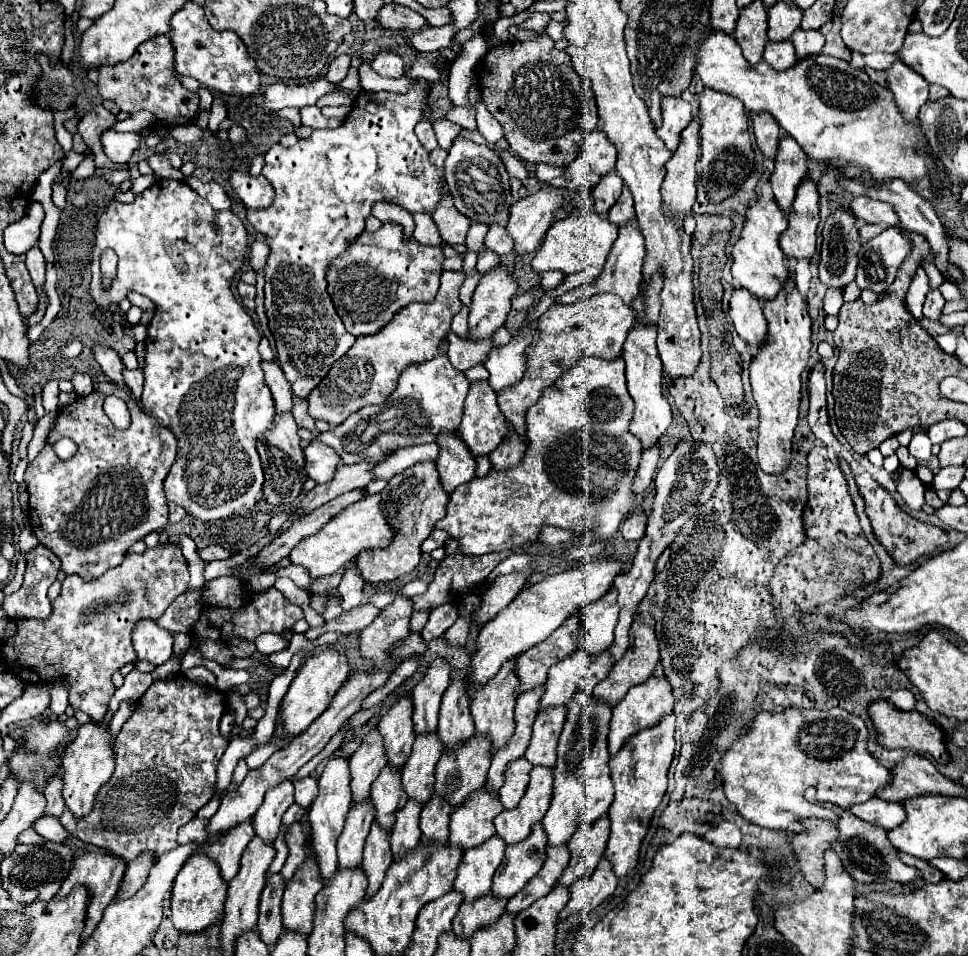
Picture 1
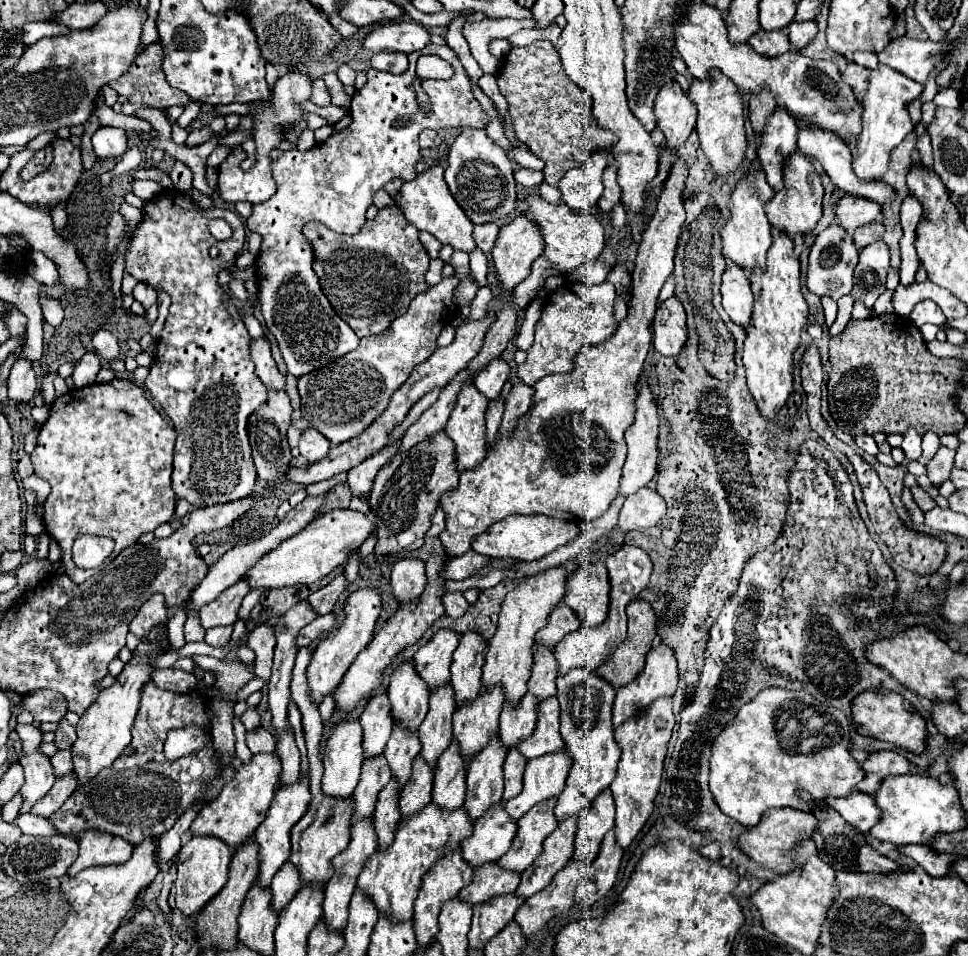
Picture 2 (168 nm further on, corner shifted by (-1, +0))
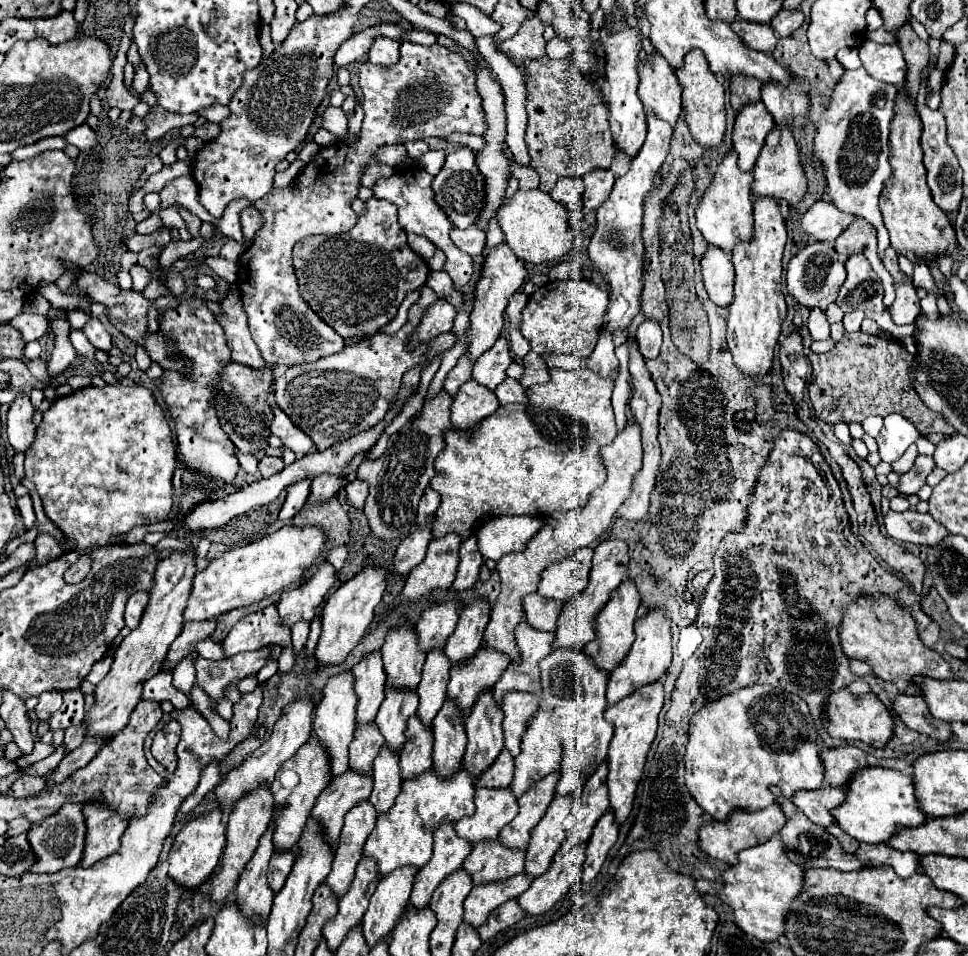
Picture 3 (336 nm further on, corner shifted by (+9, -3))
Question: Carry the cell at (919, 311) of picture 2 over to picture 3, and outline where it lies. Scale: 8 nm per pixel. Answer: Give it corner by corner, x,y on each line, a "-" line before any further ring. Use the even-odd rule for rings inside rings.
888,247
886,255
884,255
884,267
896,285
896,301
890,305
890,313
892,313
894,323
898,323
898,325
916,323
916,319
922,315
920,299
916,295
913,279
908,279
908,276
900,270
898,253
892,247

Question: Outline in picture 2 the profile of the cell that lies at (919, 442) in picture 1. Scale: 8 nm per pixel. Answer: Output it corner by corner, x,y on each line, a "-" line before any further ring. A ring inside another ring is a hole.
906,430
906,434
902,434
904,440
902,440
902,452
908,460
918,460
920,454
922,454
922,448
920,448
920,434
916,430

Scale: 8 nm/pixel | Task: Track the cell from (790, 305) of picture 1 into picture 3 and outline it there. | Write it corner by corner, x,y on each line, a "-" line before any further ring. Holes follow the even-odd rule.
754,199
754,239
740,243
732,251
736,269
734,301
728,315
728,349
738,371
746,377
766,377
772,371
774,347
780,337
782,319
786,317
786,301
780,287
782,281
782,253
786,245
786,225
780,207
774,199

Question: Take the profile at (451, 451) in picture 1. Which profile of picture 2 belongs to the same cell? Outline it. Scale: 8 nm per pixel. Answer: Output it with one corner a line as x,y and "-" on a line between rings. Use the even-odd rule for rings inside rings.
466,384
462,388
462,392
458,394
456,406
450,414
446,428
444,428
446,434
452,438
452,442
456,444
458,470
474,468
486,456
486,408
488,408
488,400
486,400
484,394
478,394
478,388
474,384

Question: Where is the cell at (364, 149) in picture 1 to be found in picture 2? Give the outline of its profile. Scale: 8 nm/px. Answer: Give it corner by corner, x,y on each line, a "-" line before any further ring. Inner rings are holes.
430,44
418,52
410,54
410,66
404,74
386,74
378,72
374,68
368,70
368,82
362,90
358,90
352,98
350,106
352,114
352,124
340,132
334,132
326,142
316,144
308,152
300,150
288,150
284,152
278,160
272,162
272,174
278,184
278,192
260,204
254,204
252,216
246,220
246,226
250,232
258,232
262,236
262,248
256,260
256,280
258,280
258,300
262,306
262,316
264,322
270,330
270,334
276,338
280,352
284,356
284,362
288,366
288,372
294,374
296,378
322,368
322,364
328,364
336,360
338,356
344,356
352,350
358,348
360,338
354,334
354,330
334,312
330,302
320,290
318,278
312,270
314,262
314,252
310,242
304,238
302,228
306,222
316,220
328,226
330,230
338,234
358,234
360,228
366,222
366,210
372,206
372,196
376,190
380,190
386,182
392,178
402,178
402,180
412,180
416,176
414,166
420,160
420,146
418,146
418,134
426,128
430,130
442,130
442,128
486,128
490,124
490,116
484,112
480,102
476,100
472,92
470,78
460,64
456,52
450,46
436,46
-
422,54
434,54
446,60
454,68
454,76
448,80
422,80
422,88
430,98
430,112
420,110
420,104
416,100
416,92
412,88
412,82
418,78
416,74
416,62

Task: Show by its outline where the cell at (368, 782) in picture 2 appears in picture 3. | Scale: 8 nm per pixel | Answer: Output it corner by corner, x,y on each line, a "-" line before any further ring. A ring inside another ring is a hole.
374,723
370,725
370,729
356,729
356,737
350,749
350,769
360,775
368,775
382,745
384,739
380,737
380,731

